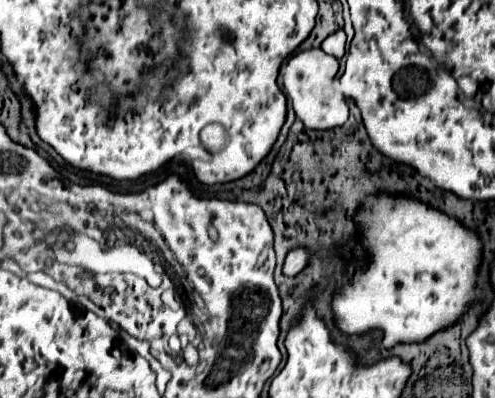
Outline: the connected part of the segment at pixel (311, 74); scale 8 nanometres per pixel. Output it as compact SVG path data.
M321 48L297 52L285 64L285 70L283 70L283 88L285 88L287 96L293 102L297 118L307 128L329 130L329 128L343 126L347 122L347 118L349 118L347 102L345 100L335 100L333 96L327 96L327 88L329 88L331 80L337 76L337 70L339 70L337 58L325 54Z

